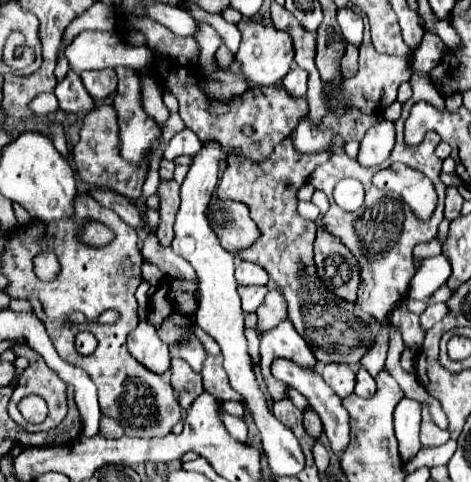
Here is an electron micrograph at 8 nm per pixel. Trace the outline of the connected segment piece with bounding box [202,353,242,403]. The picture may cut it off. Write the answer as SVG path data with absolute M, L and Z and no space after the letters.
M222 353L220 355L206 355L204 367L202 367L202 377L204 377L204 389L208 393L212 393L218 401L240 401L238 393L230 387L228 383L228 375L222 367Z

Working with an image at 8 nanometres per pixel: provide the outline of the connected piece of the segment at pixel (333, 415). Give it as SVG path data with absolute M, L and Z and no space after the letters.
M274 359L274 361L272 361L272 375L274 375L276 379L280 379L280 381L292 385L294 389L298 389L298 391L310 401L312 409L320 415L320 419L322 419L322 423L324 423L324 433L326 433L328 439L330 439L332 451L334 451L336 455L340 455L340 453L346 449L348 441L350 441L350 439L348 439L348 433L350 433L348 419L350 419L350 417L348 417L348 413L346 413L346 409L344 409L344 405L342 405L342 399L330 389L330 385L326 385L326 381L322 381L322 375L320 375L316 369L300 367L300 365L296 365L294 361L290 361L290 359Z

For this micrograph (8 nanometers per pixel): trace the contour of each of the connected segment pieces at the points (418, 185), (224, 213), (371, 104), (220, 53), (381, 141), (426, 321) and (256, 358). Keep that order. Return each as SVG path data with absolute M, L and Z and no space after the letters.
M392 163L374 175L374 185L398 193L420 219L430 219L436 207L436 191L430 179L404 163Z
M220 199L210 201L206 209L206 217L216 237L220 239L220 245L230 253L250 247L260 235L244 203L220 201Z
M364 23L364 41L360 45L360 71L358 75L354 75L352 79L344 79L340 93L344 95L344 103L350 107L358 107L364 113L374 113L374 111L382 111L386 109L390 103L396 101L396 91L398 85L402 81L408 81L412 77L410 71L410 63L412 57L390 57L390 55L382 55L374 49L372 41L370 41L370 33L368 33L368 23Z
M222 45L222 47L216 51L216 55L214 55L214 57L216 57L216 63L218 63L218 67L220 67L220 69L226 69L226 67L234 61L234 55L228 51L228 47L226 47L226 45Z
M382 119L380 123L376 123L374 127L370 127L364 135L364 139L360 141L360 153L358 153L358 161L364 167L372 167L372 165L382 165L388 157L390 151L396 143L396 129L392 121Z
M436 303L436 305L428 305L426 311L420 315L420 325L422 325L422 331L426 333L434 323L438 323L444 315L448 313L448 307L444 303Z
M250 327L244 329L244 335L248 339L248 347L252 347L252 367L256 369L256 367L260 367L260 361L262 361L262 357L260 357L260 335L256 329L250 329Z

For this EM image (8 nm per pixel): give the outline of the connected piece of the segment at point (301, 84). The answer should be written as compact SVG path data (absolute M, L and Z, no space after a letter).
M294 65L290 69L290 73L282 79L282 85L292 97L304 97L306 95L306 79L308 79L308 73Z

